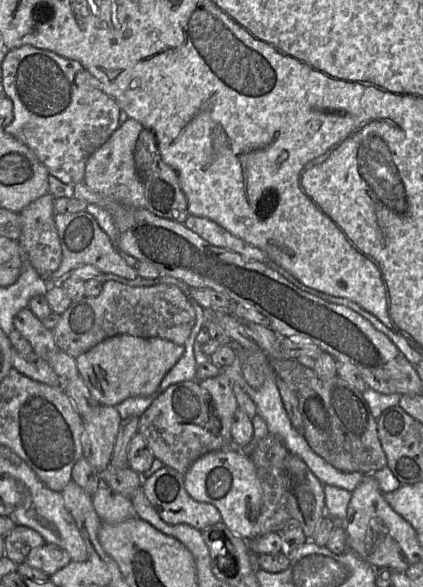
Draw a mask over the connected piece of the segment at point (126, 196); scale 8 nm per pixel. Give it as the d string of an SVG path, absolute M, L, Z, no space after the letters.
M128 118L110 138L88 159L83 183L92 191L134 208L145 208L143 184L137 174L134 150L136 140L144 129L137 120Z

